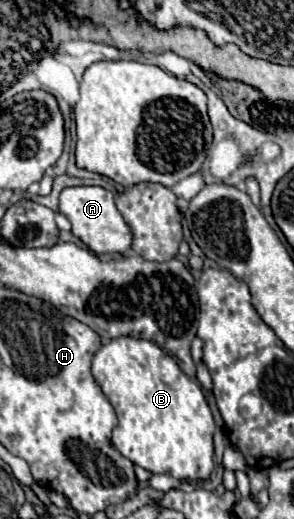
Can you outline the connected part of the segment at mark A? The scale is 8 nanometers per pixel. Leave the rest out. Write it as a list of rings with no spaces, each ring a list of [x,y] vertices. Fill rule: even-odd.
[[[70,186],[60,192],[60,212],[70,220],[72,234],[80,238],[94,254],[126,254],[132,244],[132,234],[114,204],[114,194],[102,186]]]

